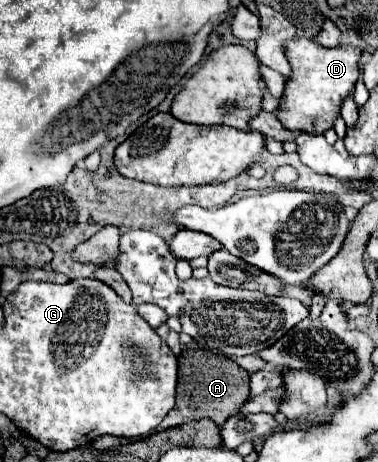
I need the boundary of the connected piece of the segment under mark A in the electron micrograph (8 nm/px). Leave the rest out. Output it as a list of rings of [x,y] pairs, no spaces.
[[[187,348],[185,352],[179,354],[179,382],[177,382],[175,408],[165,416],[165,420],[155,428],[155,432],[201,418],[209,418],[217,426],[221,426],[227,418],[239,412],[239,408],[247,402],[247,398],[249,398],[249,374],[241,366],[209,350]]]

